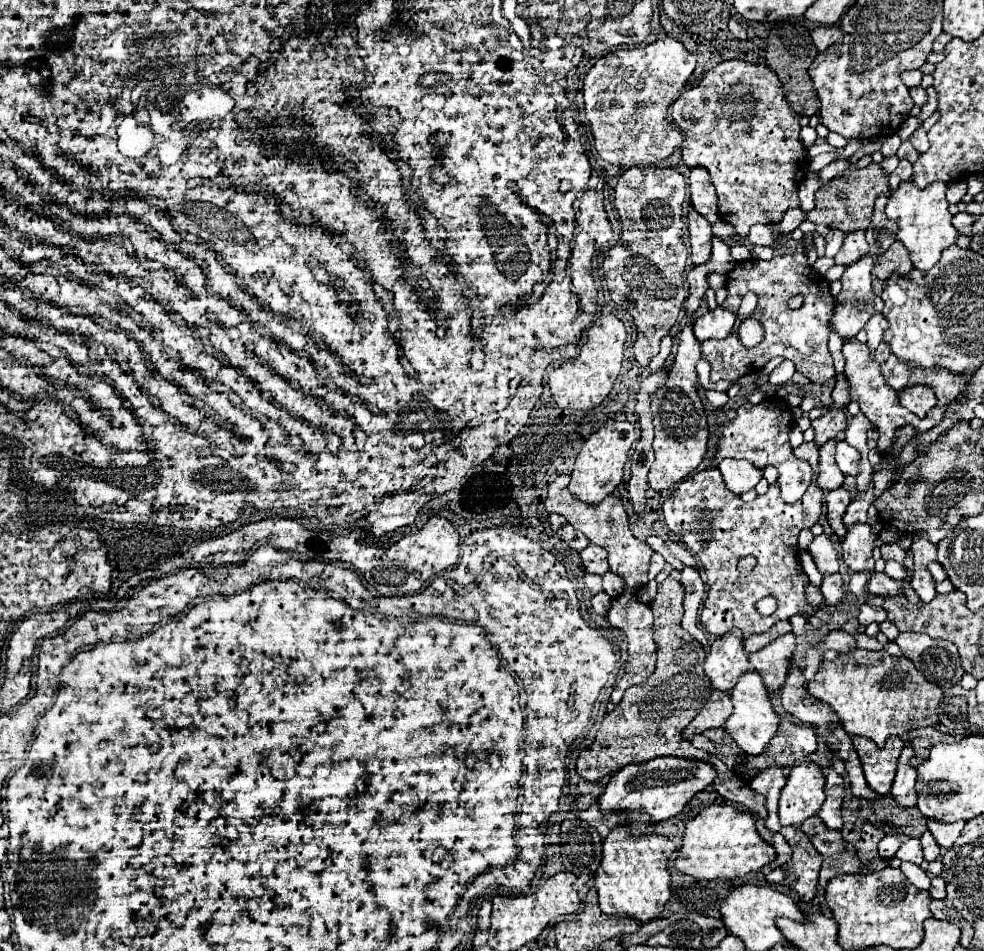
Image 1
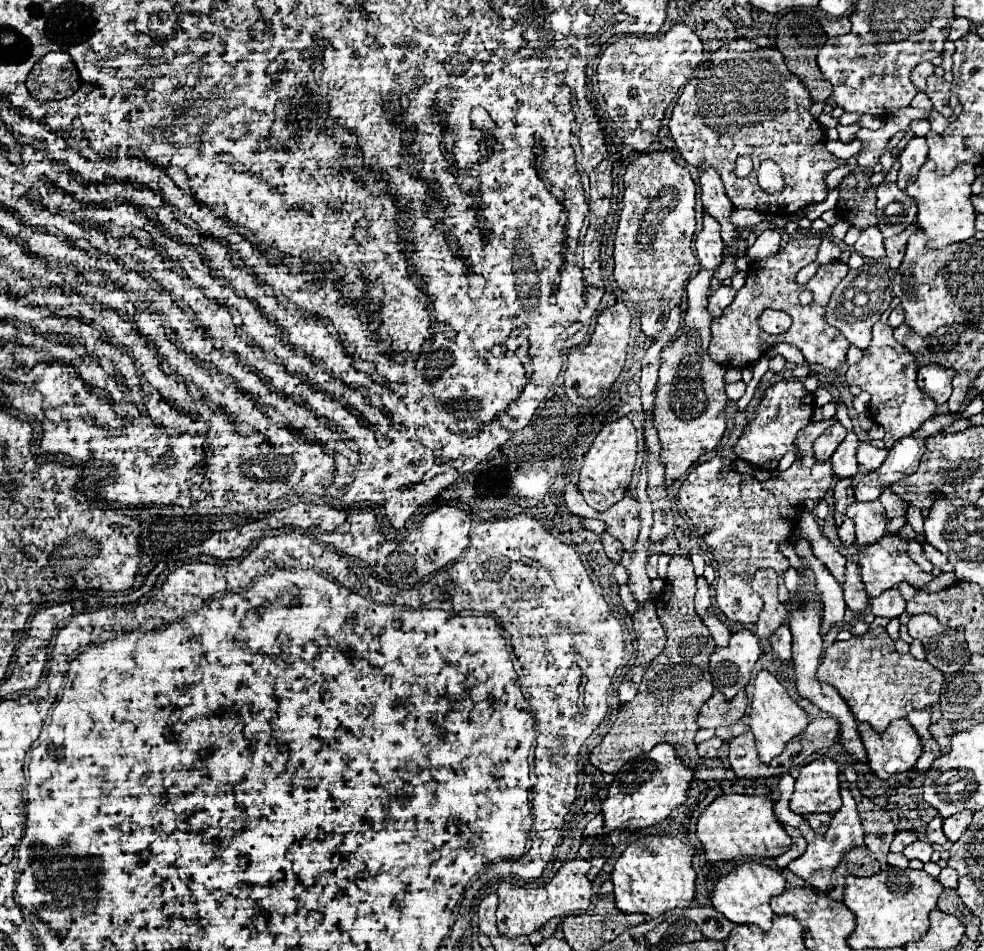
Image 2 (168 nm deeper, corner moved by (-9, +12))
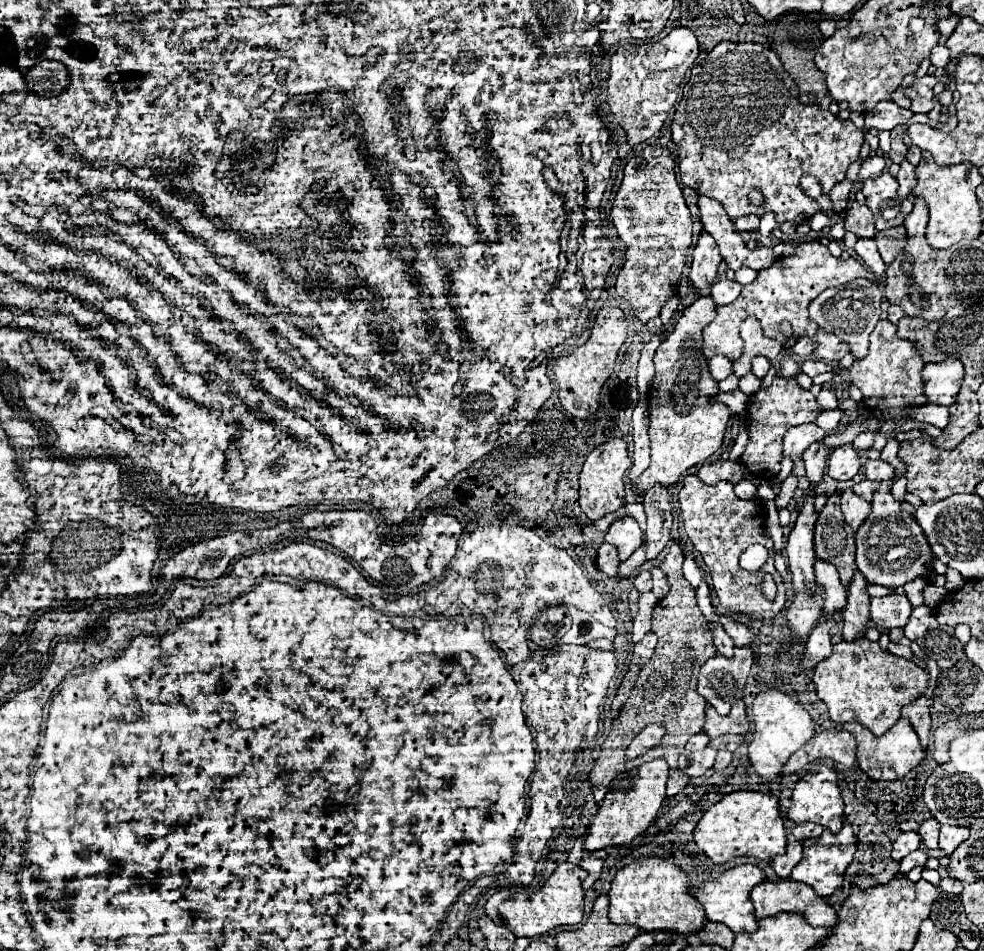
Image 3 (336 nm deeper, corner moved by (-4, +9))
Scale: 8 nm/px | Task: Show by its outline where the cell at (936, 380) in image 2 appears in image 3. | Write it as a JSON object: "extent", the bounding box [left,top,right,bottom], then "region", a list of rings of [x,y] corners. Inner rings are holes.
{"extent":[924,360,964,406],"region":[[[944,360],[924,366],[924,394],[930,402],[950,406],[954,404],[962,386],[964,368],[960,360]]]}

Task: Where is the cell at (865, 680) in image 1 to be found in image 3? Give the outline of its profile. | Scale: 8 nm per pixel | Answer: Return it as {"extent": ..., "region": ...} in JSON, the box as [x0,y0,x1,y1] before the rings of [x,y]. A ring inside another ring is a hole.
{"extent":[812,638,928,736],"region":[[[858,638],[854,642],[834,644],[830,658],[822,660],[814,668],[812,676],[818,698],[828,706],[832,722],[860,722],[874,736],[882,736],[900,718],[902,706],[914,702],[928,688],[928,672],[916,662],[884,652],[878,642]]]}

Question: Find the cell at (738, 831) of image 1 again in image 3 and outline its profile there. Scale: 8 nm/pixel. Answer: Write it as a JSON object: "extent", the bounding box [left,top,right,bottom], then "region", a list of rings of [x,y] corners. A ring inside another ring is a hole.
{"extent":[694,790,786,864],"region":[[[750,790],[724,796],[698,822],[694,830],[694,842],[714,864],[724,864],[736,856],[772,860],[774,856],[786,852],[786,830],[784,818],[778,810],[778,798]]]}

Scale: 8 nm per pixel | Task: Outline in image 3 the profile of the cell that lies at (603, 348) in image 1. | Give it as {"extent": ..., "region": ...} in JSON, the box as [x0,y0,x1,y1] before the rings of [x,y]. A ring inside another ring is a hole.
{"extent":[554,320,626,420],"region":[[[616,320],[608,324],[598,324],[592,328],[590,338],[584,346],[576,348],[572,354],[554,360],[554,374],[558,380],[558,398],[566,412],[578,420],[590,418],[598,410],[600,390],[614,370],[614,362],[620,346],[626,340],[626,320]]]}

